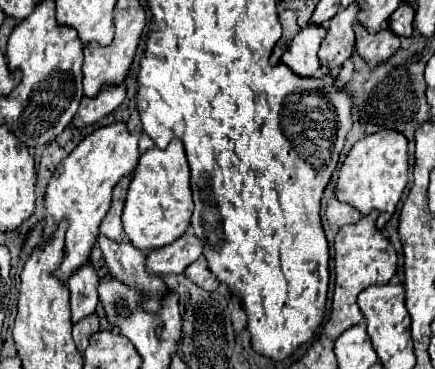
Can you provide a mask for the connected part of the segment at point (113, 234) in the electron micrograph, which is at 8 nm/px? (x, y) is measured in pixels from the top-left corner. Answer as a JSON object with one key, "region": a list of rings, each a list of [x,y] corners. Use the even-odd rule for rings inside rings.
{"region":[[[126,176],[116,188],[114,188],[114,198],[112,198],[112,206],[106,214],[106,218],[100,224],[100,236],[106,236],[112,242],[126,242],[124,230],[122,230],[122,210],[124,210],[124,198],[126,198],[126,190],[130,184],[130,176]]]}

